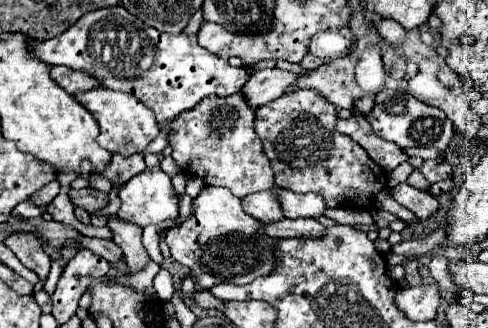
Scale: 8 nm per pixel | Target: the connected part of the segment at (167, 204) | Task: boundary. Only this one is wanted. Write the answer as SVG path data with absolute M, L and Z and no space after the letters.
M146 167L140 175L132 177L130 181L126 181L120 187L118 195L122 199L122 207L118 211L118 217L122 221L146 227L146 225L156 225L160 221L178 217L178 201L174 199L170 177L160 167Z

